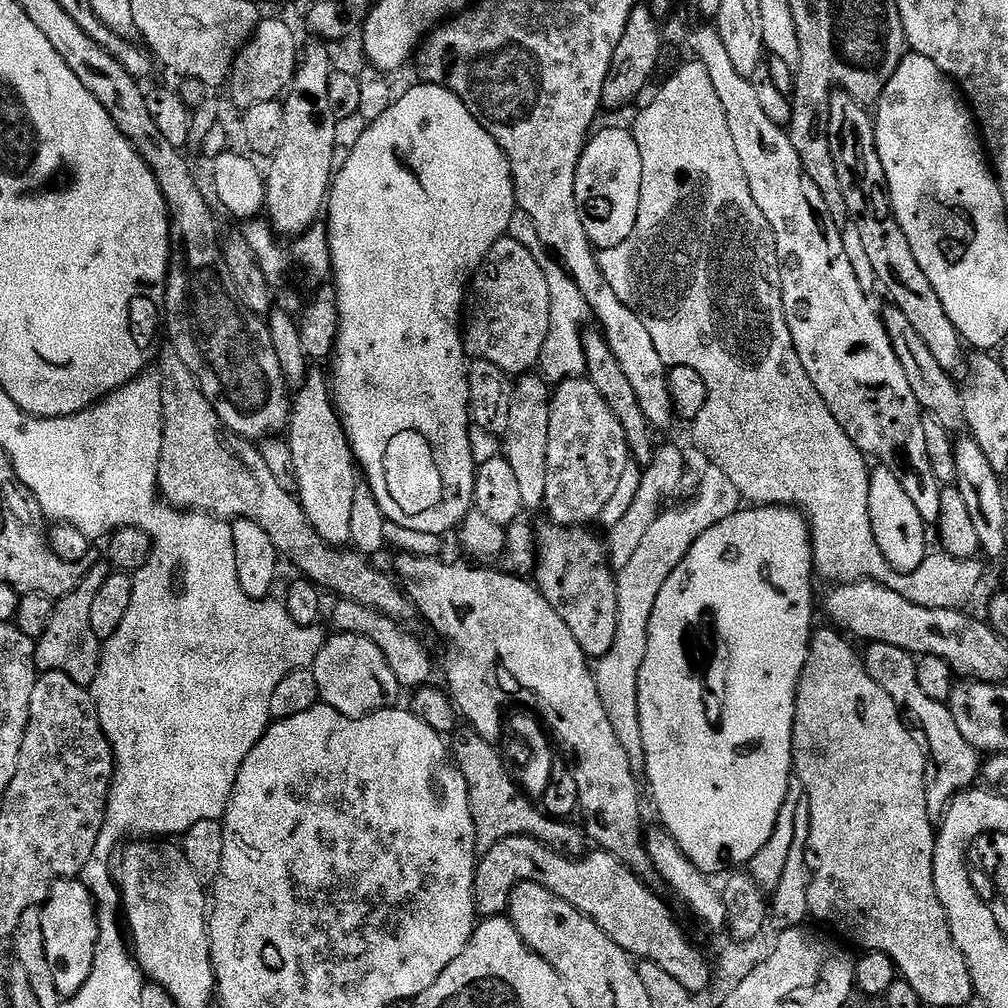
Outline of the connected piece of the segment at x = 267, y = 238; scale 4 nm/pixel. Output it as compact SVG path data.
M250 219L243 225L242 235L250 250L256 256L262 274L266 274L268 284L273 290L280 288L288 292L292 288L291 280L296 284L305 284L309 290L315 290L329 283L332 276L332 255L328 245L328 234L323 227L313 226L303 236L289 242L273 231L267 219Z

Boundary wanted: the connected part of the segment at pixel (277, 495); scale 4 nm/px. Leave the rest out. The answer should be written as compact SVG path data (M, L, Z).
M168 354L158 365L158 371L164 411L158 492L173 509L202 512L229 522L254 522L270 534L270 542L274 542L277 553L283 559L285 556L292 560L300 574L321 589L329 588L337 592L337 597L353 600L393 622L401 622L414 612L401 585L391 575L388 577L379 572L372 562L355 550L344 552L348 550L325 544L314 526L310 526L299 499L278 486L259 447L224 427L214 406L210 406L208 399L201 394L196 379L177 356Z

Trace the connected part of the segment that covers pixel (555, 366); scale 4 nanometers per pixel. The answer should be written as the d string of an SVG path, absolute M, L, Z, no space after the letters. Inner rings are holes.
M518 210L512 215L512 220L508 223L507 235L522 242L522 246L526 246L526 250L530 250L530 254L534 254L534 258L540 261L542 274L546 274L546 282L550 286L550 298L552 299L550 302L550 334L546 338L546 346L542 346L538 365L539 375L552 386L560 384L563 380L583 377L585 370L582 329L585 327L583 324L590 320L586 298L555 260L545 258L546 253L538 238L538 230L534 230L534 222L525 212Z

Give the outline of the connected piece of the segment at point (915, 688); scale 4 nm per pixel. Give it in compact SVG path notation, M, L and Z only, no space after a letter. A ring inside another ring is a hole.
M869 643L867 645L868 653L862 656L864 671L874 681L878 682L878 686L882 686L882 690L886 690L886 694L890 694L890 698L898 705L909 717L920 723L919 735L922 737L923 743L926 745L927 755L930 757L928 761L928 773L926 774L926 802L928 803L928 813L933 818L940 818L947 813L952 800L964 789L969 789L977 783L978 777L982 772L982 756L976 751L974 746L970 746L970 742L966 742L966 738L962 738L962 730L958 730L958 722L954 722L954 714L949 710L944 700L936 700L933 696L929 696L926 690L922 690L920 685L920 673L918 671L918 660L915 655L908 653L898 646L888 644Z

